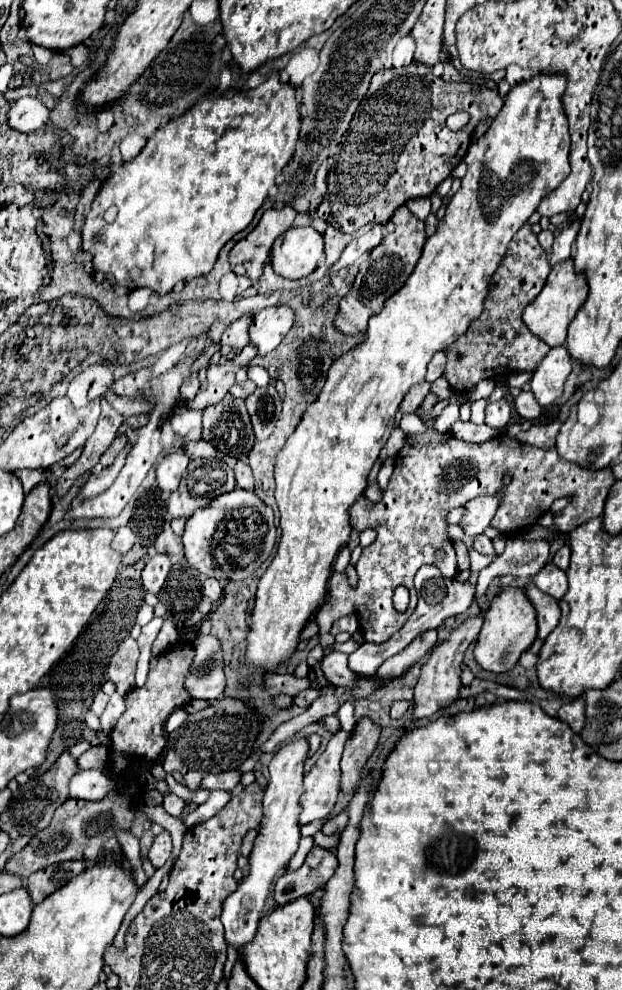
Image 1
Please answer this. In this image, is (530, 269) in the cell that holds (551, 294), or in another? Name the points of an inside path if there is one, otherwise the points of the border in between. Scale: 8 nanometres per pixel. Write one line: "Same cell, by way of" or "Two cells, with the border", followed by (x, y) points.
Two cells, with the border (551, 348), (539, 337), (530, 333), (523, 320), (523, 312), (546, 284), (546, 279), (552, 270), (552, 266)

